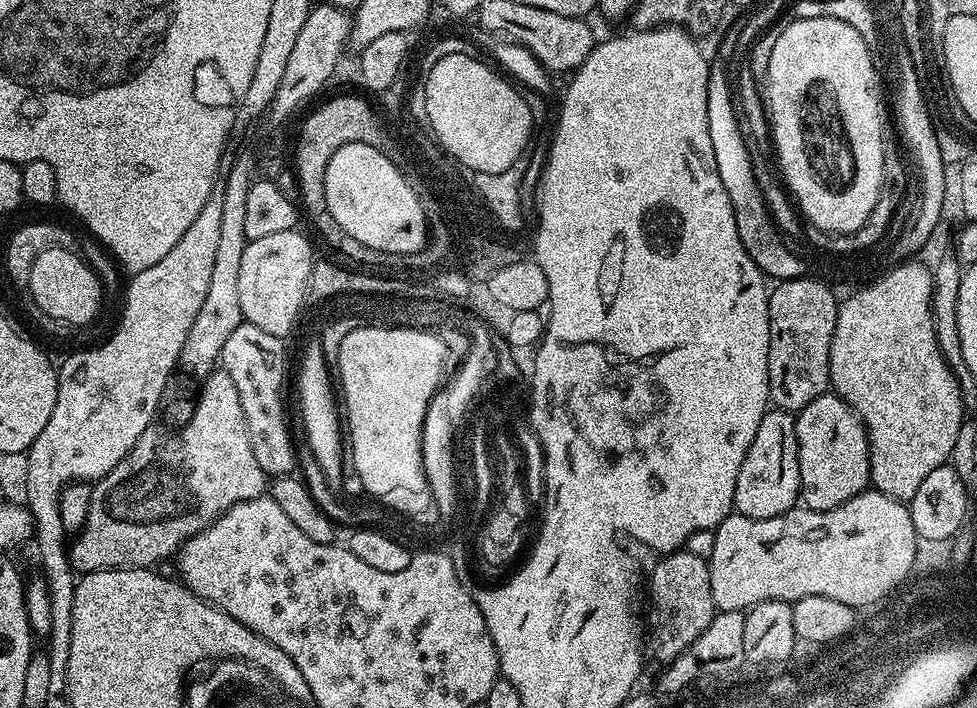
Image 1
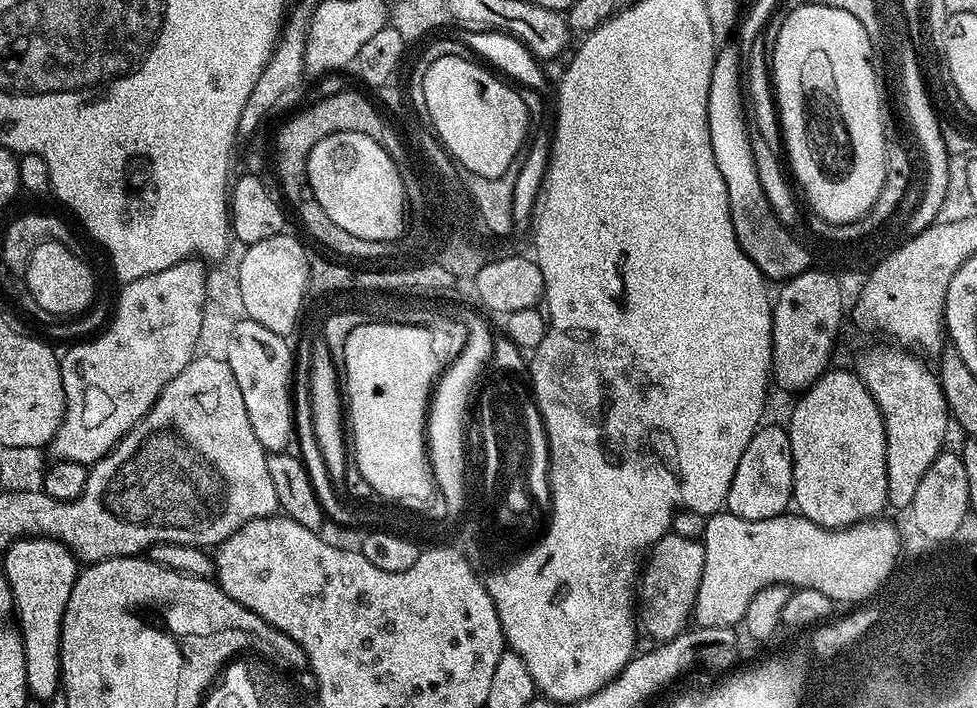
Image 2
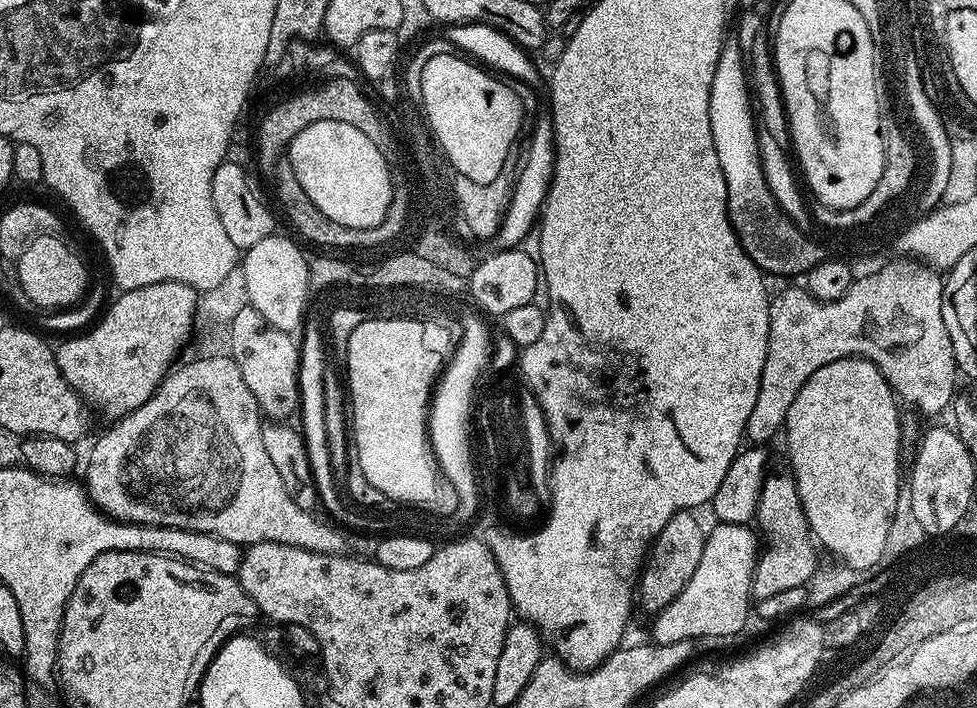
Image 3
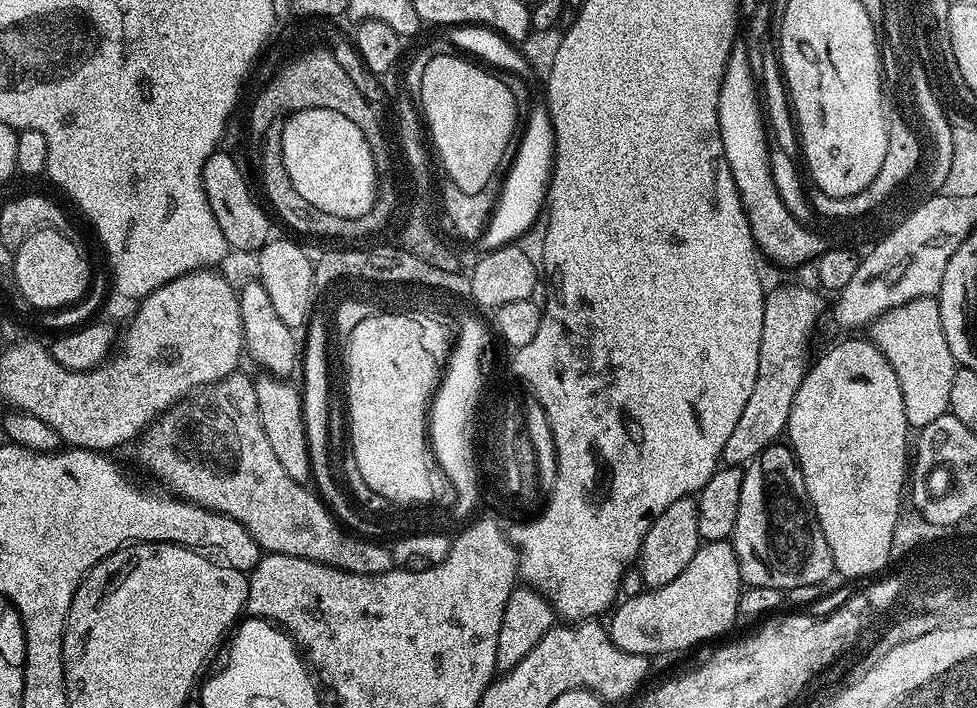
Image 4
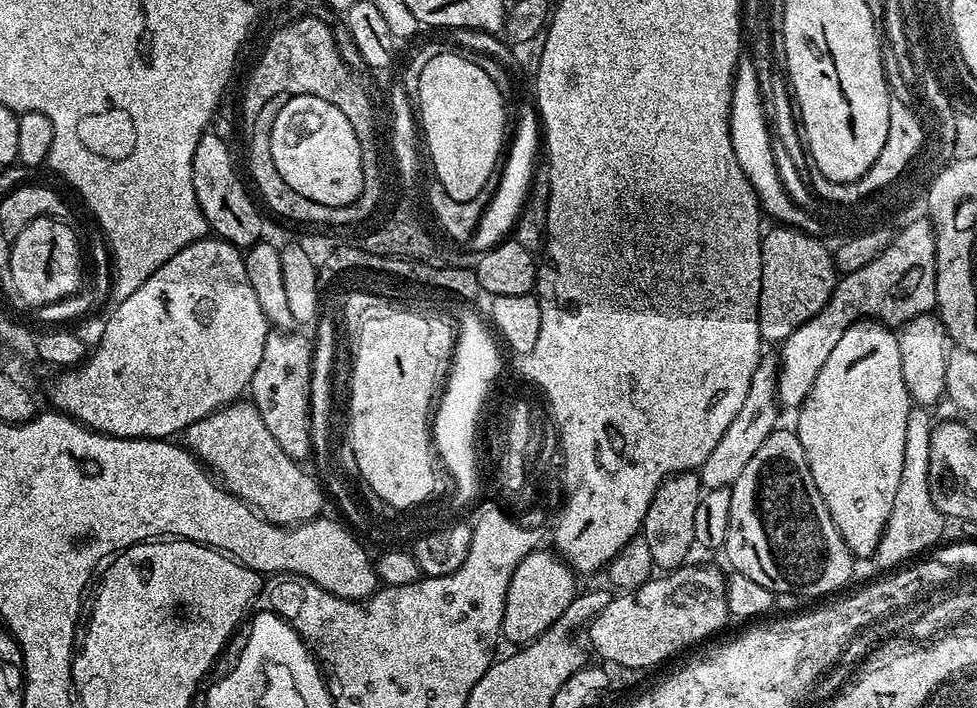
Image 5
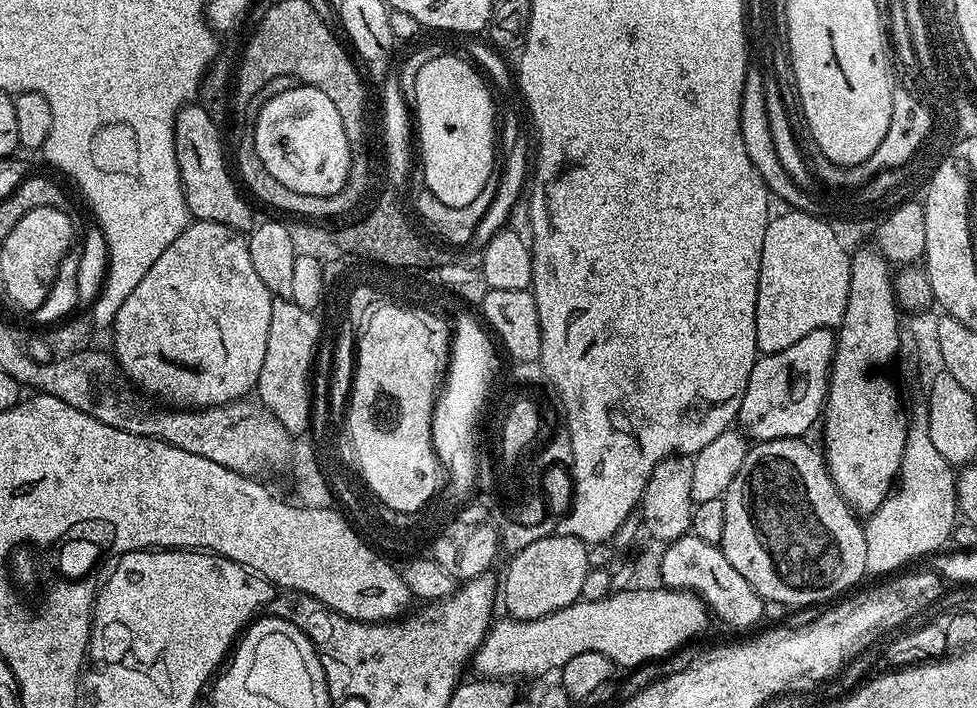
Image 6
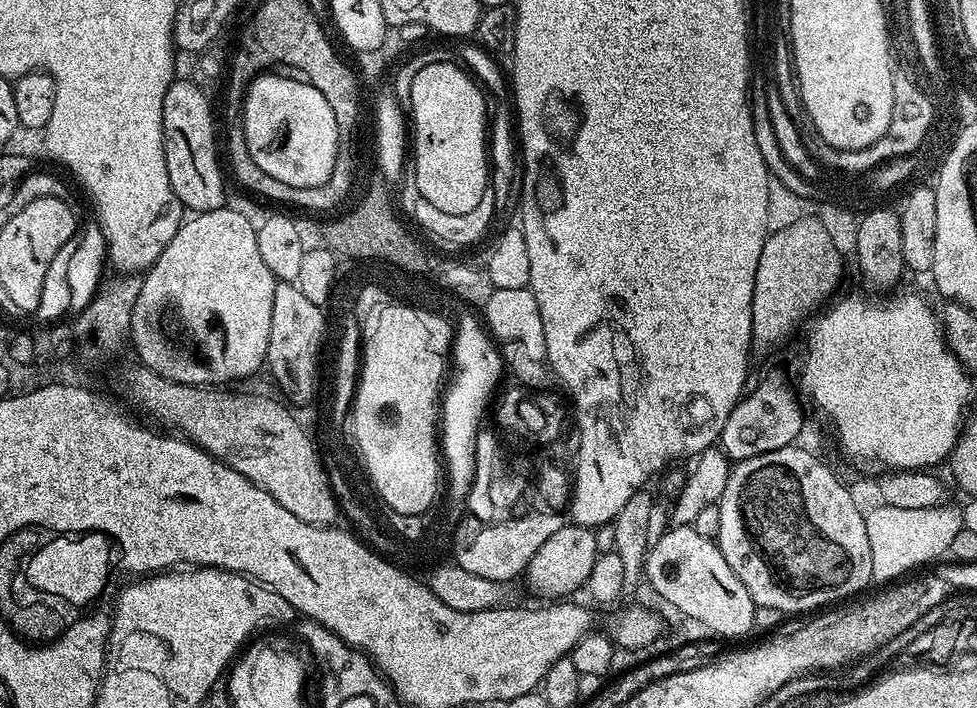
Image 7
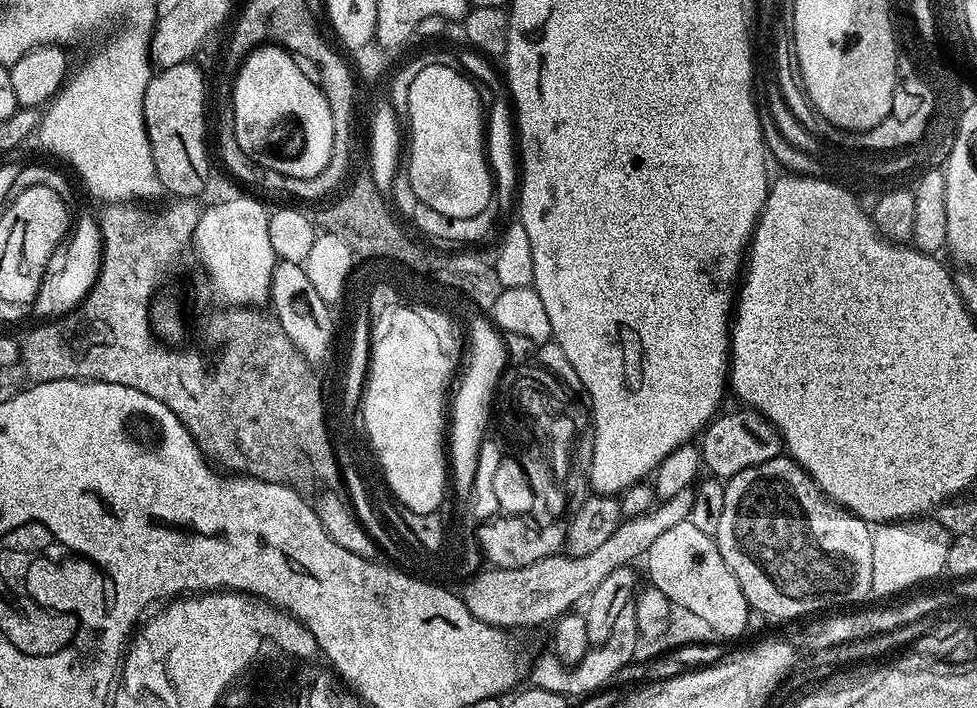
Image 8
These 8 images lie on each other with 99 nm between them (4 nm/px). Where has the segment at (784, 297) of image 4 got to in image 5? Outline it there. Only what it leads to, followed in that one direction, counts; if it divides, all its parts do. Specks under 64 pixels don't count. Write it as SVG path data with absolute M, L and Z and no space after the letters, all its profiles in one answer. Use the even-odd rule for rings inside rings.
M761 355L754 370L754 378L750 378L750 390L746 394L746 402L742 402L742 410L738 410L734 422L730 422L726 434L722 434L718 446L714 446L710 458L706 458L706 462L702 462L702 466L698 469L700 483L705 489L731 488L738 474L746 470L746 462L754 458L756 451L762 447L762 442L766 442L766 438L770 438L770 434L776 431L781 423L782 405L776 394L777 371L777 357Z

